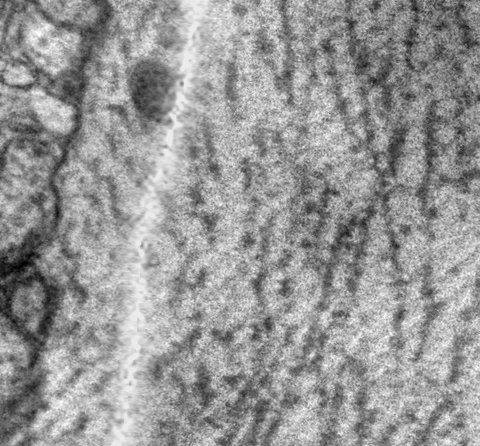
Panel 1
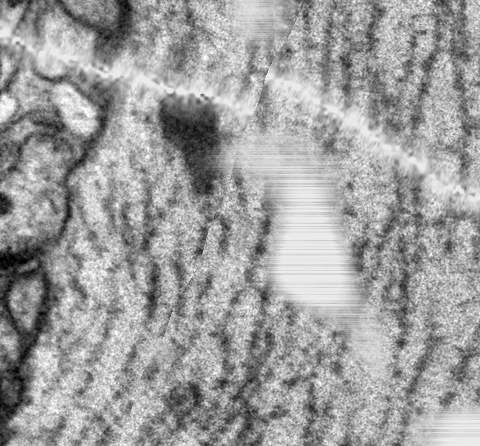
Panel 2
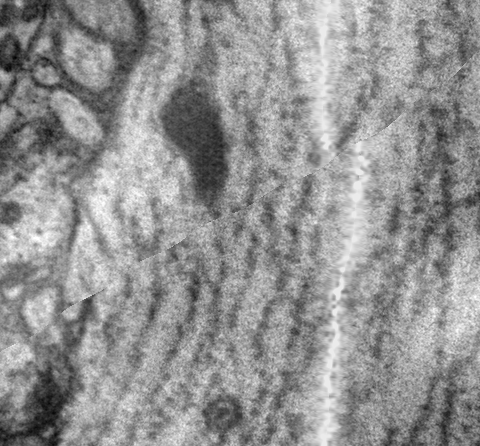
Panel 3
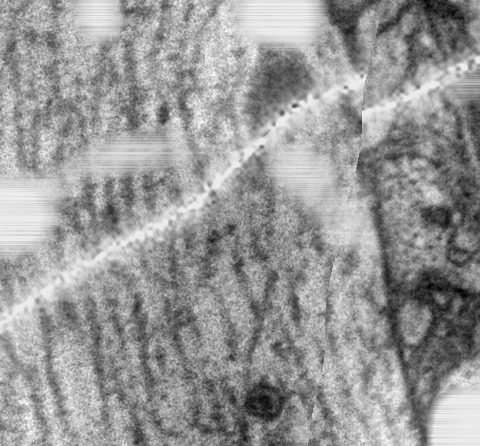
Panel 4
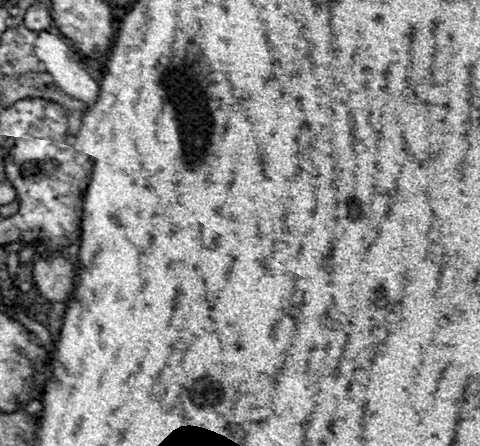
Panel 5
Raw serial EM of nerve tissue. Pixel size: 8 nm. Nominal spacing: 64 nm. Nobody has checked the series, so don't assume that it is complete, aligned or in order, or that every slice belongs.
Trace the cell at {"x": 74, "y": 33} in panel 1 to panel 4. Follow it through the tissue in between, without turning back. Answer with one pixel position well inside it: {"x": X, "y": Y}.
{"x": 379, "y": 62}

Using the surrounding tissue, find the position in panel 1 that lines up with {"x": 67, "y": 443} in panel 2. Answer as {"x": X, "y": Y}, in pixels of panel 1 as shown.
{"x": 91, "y": 443}

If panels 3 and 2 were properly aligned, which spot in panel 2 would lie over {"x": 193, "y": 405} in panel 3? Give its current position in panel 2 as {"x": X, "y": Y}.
{"x": 153, "y": 390}

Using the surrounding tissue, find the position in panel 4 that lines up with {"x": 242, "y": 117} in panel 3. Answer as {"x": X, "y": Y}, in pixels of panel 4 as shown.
{"x": 232, "y": 77}

